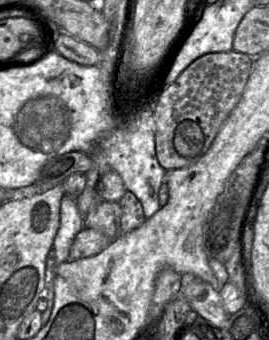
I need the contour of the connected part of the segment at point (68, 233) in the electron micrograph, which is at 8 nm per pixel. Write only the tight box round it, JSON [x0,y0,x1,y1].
[53,195,84,267]

